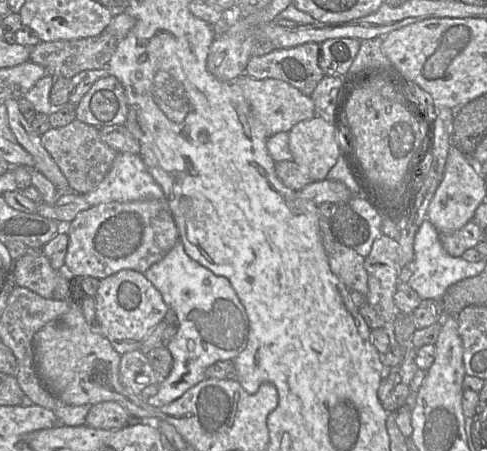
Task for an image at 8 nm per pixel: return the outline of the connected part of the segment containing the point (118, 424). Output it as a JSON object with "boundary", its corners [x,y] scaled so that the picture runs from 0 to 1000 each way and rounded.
{"boundary":[[[238,889],[191,896],[177,925],[177,942],[195,951],[248,951],[261,942],[267,918]]]}

